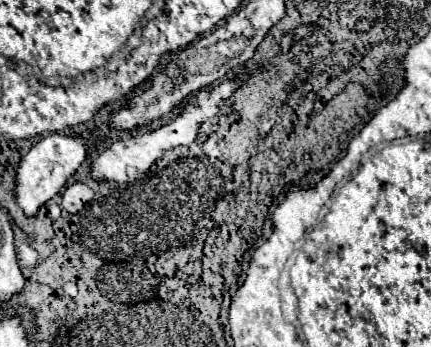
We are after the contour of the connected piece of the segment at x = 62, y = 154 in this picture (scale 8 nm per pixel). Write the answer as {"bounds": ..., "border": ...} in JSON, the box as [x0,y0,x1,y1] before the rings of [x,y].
{"bounds":[14,133,92,217],"border":[[[50,133],[50,135],[42,137],[42,141],[38,141],[20,159],[20,163],[16,167],[16,177],[14,177],[14,181],[16,181],[14,197],[16,197],[16,203],[26,217],[34,217],[46,201],[50,201],[56,193],[60,193],[68,175],[72,175],[88,159],[88,155],[92,151],[92,145],[88,143],[88,139],[90,139],[88,133],[74,137],[74,139],[66,137],[66,135]]]}

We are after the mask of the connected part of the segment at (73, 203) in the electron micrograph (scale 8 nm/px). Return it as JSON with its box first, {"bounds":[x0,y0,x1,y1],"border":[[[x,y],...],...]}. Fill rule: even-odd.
{"bounds":[62,183,94,213],"border":[[[74,183],[66,187],[62,193],[62,209],[68,213],[78,213],[86,203],[90,203],[94,197],[94,191],[86,187],[84,183]]]}

